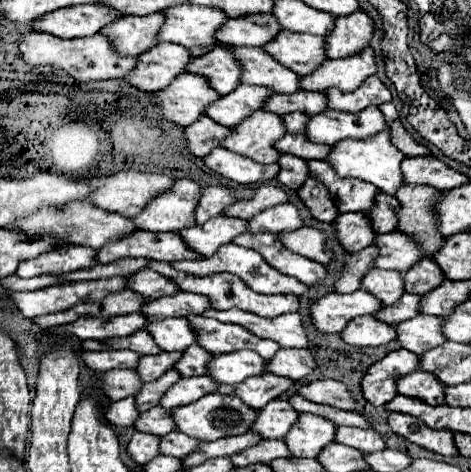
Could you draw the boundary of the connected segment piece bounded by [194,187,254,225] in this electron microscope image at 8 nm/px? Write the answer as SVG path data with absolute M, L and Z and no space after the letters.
M204 187L198 207L194 211L196 215L196 223L204 223L208 217L220 215L224 207L232 205L234 201L246 199L254 193L254 189L250 187Z

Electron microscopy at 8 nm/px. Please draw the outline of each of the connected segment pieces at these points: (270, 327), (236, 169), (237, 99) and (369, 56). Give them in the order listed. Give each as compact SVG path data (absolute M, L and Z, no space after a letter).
M228 309L228 311L206 311L206 317L218 319L222 323L234 323L246 327L250 333L276 341L282 347L308 347L308 337L302 327L302 317L298 313L284 313L274 319L250 315L248 311Z
M216 147L216 151L210 151L208 155L204 155L202 161L216 175L222 175L230 181L244 183L244 185L272 181L272 179L276 179L278 169L280 169L276 163L260 165L244 155L236 155L234 151L228 151L222 147Z
M238 85L230 95L224 95L206 107L204 115L214 119L218 125L234 127L246 119L252 111L262 109L266 97L274 91L258 85Z
M366 47L350 59L328 59L314 71L314 75L302 77L302 89L306 91L326 91L328 87L338 87L340 91L354 91L360 83L376 73L374 51Z

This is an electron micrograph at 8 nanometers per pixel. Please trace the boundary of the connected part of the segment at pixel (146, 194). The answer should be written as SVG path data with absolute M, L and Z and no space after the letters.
M118 171L98 181L90 201L94 207L106 207L106 211L118 211L118 215L134 217L154 195L168 191L172 183L174 179L168 175Z

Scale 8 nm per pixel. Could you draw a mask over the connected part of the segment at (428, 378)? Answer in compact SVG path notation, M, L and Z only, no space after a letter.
M412 371L412 375L404 375L402 379L398 379L396 393L420 399L428 405L444 403L444 385L426 371Z

